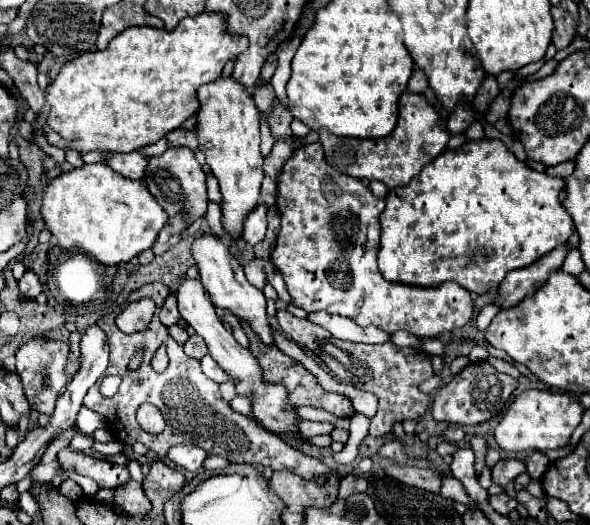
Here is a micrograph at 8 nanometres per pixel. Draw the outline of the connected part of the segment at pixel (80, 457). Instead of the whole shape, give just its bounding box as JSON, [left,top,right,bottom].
[57,447,129,489]

